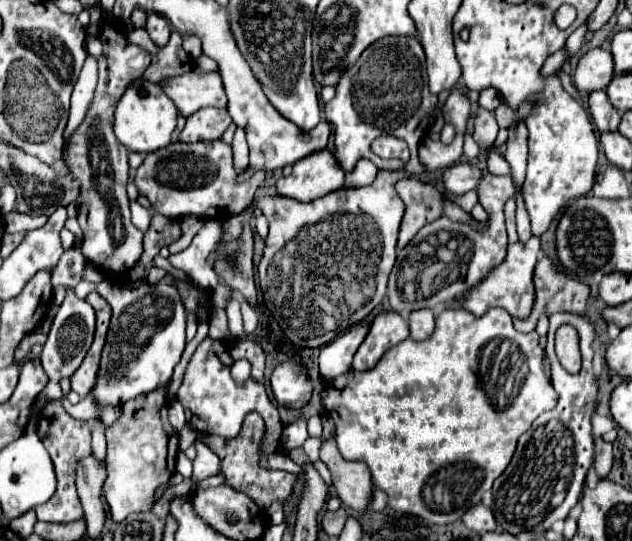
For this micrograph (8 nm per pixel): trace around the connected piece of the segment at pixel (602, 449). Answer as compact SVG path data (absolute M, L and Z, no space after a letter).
M597 439L595 443L595 449L597 449L597 457L595 457L595 471L597 471L597 477L599 479L607 479L609 471L611 471L611 463L613 463L613 453L611 453L611 445L605 443L603 439Z

